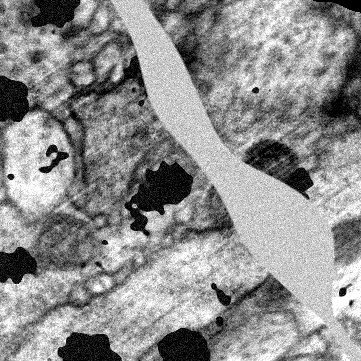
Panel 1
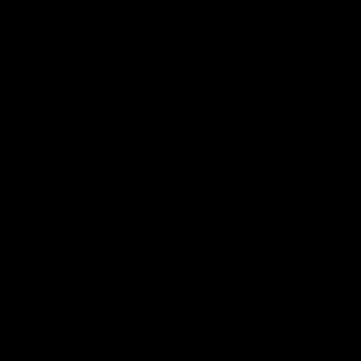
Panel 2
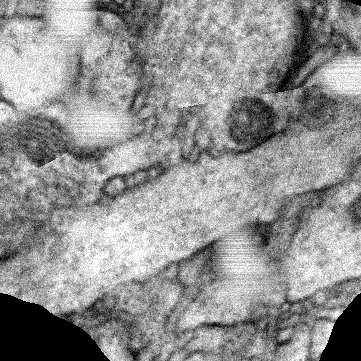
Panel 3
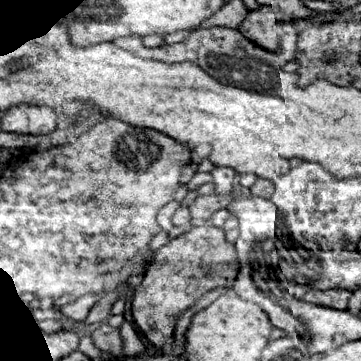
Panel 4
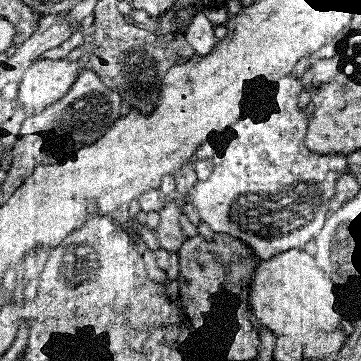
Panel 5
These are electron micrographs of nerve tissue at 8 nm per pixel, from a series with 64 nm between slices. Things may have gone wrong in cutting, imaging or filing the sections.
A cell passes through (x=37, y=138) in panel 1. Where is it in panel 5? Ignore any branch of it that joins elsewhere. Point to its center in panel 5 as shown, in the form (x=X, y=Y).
(x=289, y=295)

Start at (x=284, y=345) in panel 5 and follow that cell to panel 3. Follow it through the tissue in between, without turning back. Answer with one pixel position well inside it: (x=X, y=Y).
(x=31, y=3)

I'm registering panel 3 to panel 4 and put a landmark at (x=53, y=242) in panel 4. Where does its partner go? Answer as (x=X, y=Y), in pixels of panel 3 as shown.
(x=220, y=11)

